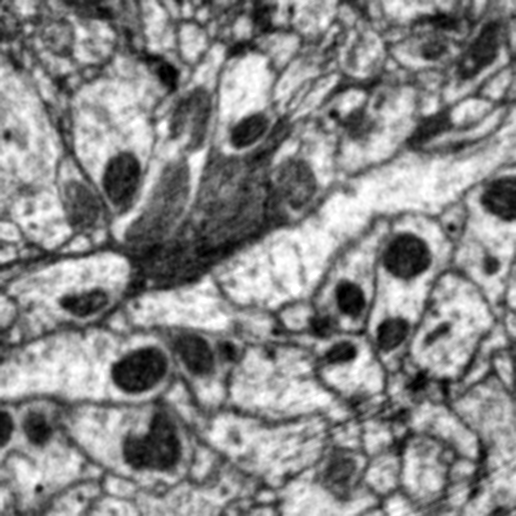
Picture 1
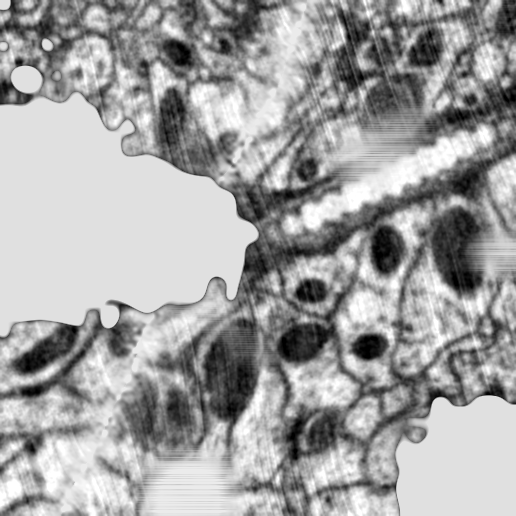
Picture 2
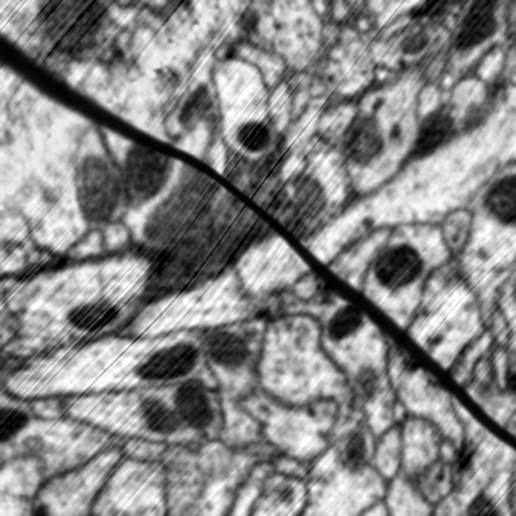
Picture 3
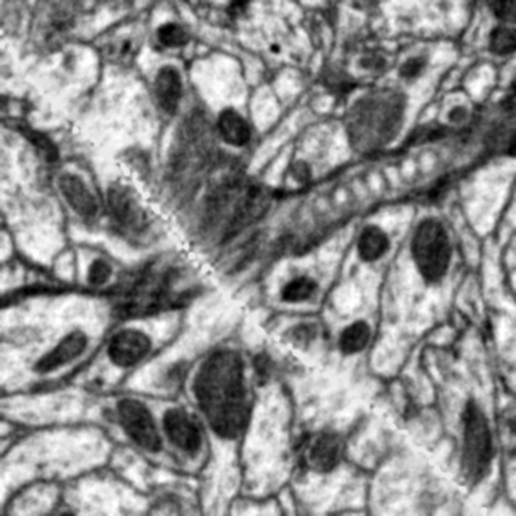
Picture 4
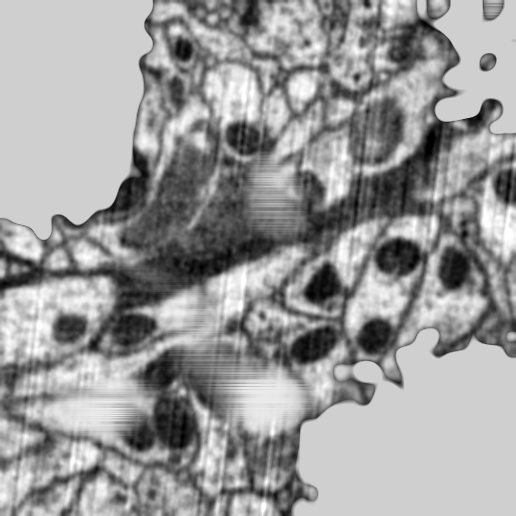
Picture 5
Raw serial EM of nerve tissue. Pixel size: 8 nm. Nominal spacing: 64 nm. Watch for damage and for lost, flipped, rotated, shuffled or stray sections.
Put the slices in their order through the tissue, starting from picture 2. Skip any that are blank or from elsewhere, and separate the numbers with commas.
2, 4, 5, 3, 1

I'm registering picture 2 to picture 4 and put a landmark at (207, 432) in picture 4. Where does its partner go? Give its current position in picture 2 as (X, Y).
(204, 411)

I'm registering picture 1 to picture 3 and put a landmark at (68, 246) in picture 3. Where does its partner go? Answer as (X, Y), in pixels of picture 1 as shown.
(57, 246)

